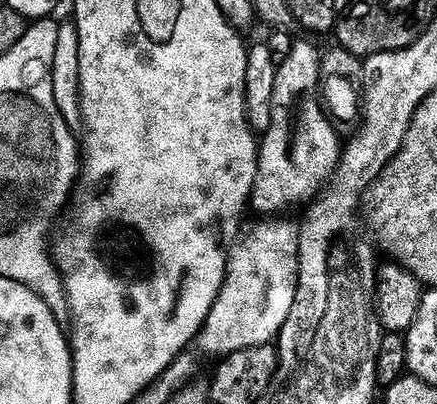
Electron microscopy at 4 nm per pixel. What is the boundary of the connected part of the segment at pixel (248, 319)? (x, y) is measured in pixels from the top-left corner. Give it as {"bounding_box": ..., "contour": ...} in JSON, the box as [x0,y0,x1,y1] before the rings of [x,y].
{"bounding_box":[196,215,307,359],"contour":[[[290,215],[279,217],[282,217],[279,221],[266,221],[263,225],[256,226],[246,245],[239,244],[231,256],[226,282],[196,338],[200,352],[208,353],[215,359],[223,359],[234,352],[244,351],[245,348],[271,344],[284,327],[288,314],[292,312],[292,303],[296,303],[296,291],[300,287],[300,275],[307,256],[306,229],[300,222],[293,221]]]}

